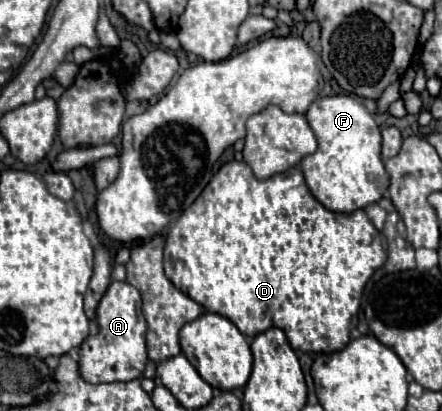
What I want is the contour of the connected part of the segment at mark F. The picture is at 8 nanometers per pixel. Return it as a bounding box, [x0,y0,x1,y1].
[301,95,389,213]

